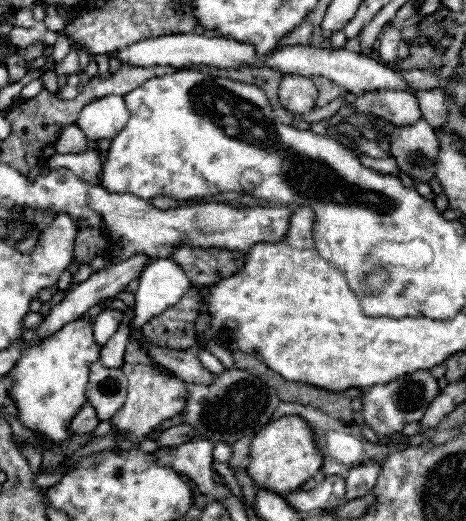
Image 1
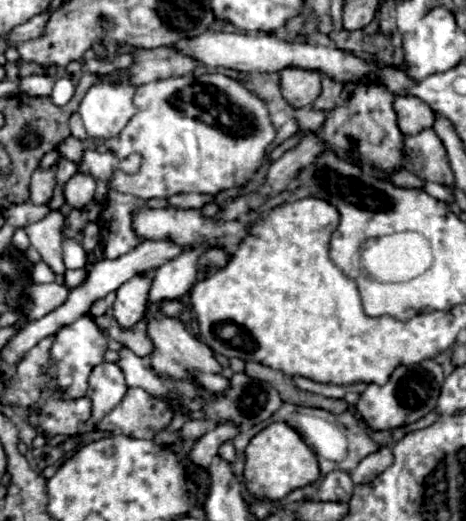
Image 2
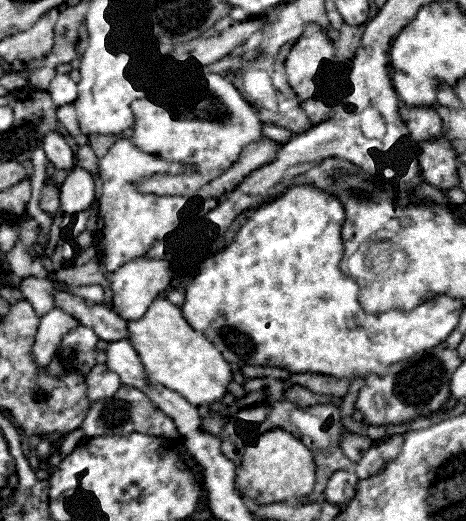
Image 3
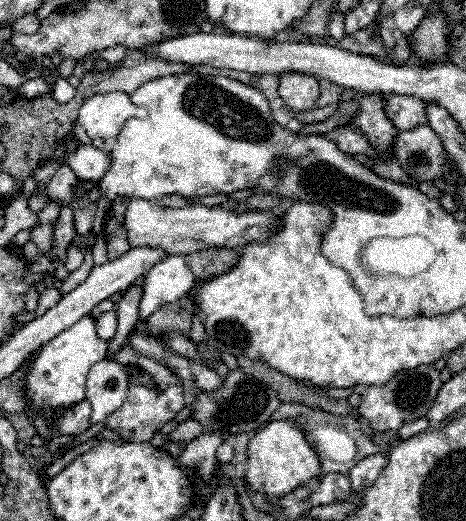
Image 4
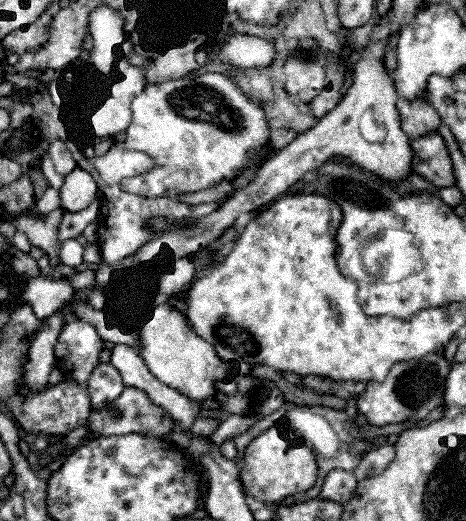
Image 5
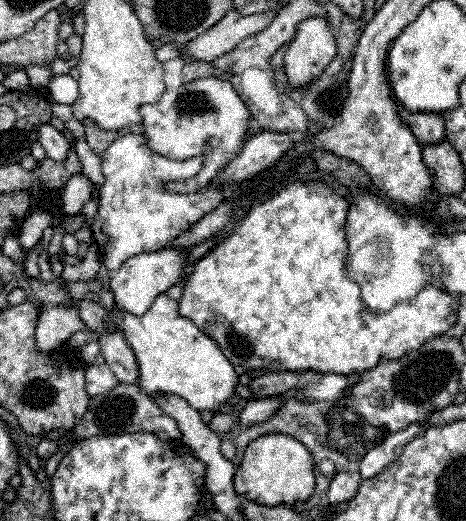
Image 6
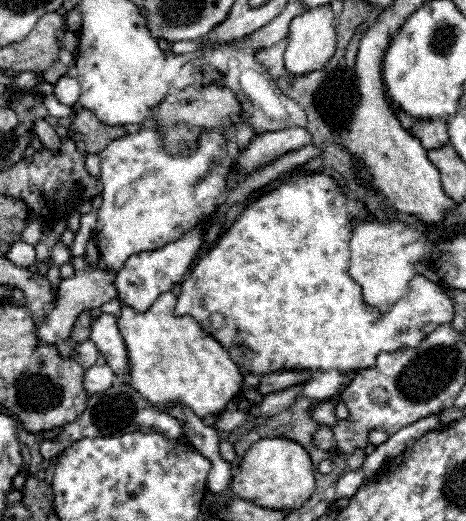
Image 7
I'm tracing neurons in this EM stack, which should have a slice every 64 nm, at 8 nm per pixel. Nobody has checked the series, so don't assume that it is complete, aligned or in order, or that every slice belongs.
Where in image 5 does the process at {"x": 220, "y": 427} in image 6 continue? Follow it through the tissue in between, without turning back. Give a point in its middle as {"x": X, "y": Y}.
{"x": 203, "y": 428}

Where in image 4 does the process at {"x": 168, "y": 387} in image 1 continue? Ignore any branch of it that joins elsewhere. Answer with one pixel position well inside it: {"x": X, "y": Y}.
{"x": 147, "y": 409}

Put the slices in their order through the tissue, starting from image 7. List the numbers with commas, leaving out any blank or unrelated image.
7, 6, 3, 5, 2, 4, 1

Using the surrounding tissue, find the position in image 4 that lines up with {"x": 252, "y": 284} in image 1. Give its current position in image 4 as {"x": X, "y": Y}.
{"x": 252, "y": 284}

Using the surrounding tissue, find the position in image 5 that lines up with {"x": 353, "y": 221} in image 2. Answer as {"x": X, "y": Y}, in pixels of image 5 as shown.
{"x": 353, "y": 221}

